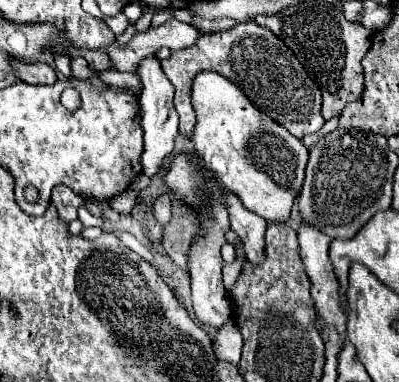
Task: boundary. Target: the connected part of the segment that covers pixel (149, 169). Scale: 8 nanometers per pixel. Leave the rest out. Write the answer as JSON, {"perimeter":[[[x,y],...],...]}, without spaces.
{"perimeter":[[[145,58],[141,64],[139,64],[139,72],[141,76],[141,82],[143,82],[143,90],[141,90],[141,96],[139,96],[139,106],[141,106],[141,126],[143,126],[143,140],[145,140],[145,146],[143,146],[143,156],[141,156],[141,166],[143,166],[143,174],[153,178],[161,172],[161,164],[163,160],[173,152],[173,142],[175,142],[175,136],[179,134],[177,132],[177,126],[179,126],[179,116],[173,108],[173,86],[169,82],[169,78],[163,74],[161,70],[161,64],[157,58]]]}

